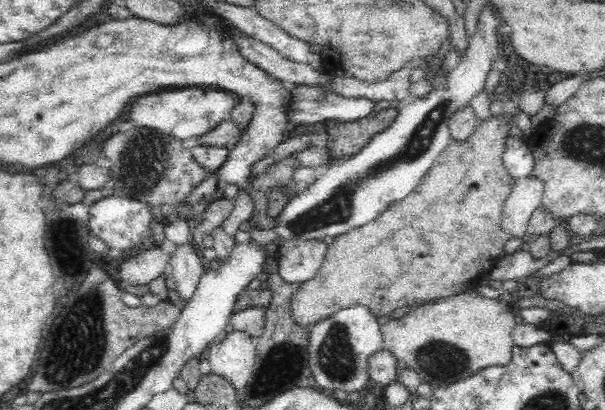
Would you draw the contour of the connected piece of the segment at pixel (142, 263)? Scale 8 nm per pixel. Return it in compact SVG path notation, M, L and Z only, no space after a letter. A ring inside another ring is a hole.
M149 249L135 255L120 265L120 277L124 284L145 285L165 273L169 251Z

